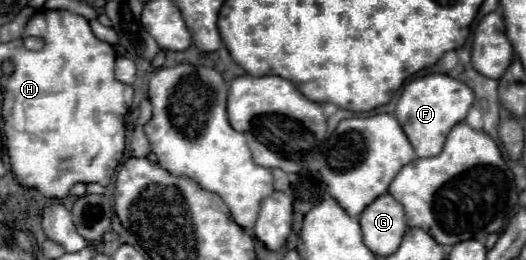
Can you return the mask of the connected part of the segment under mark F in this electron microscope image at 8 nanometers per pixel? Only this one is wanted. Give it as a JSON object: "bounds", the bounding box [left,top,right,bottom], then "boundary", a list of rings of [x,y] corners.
{"bounds":[395,74,473,158],"boundary":[[[427,74],[421,78],[413,78],[401,92],[397,106],[395,106],[395,118],[399,120],[403,132],[407,134],[409,142],[415,148],[415,154],[419,158],[435,156],[439,150],[443,150],[443,142],[451,130],[451,126],[465,120],[469,108],[473,104],[473,90],[447,76],[447,74]]]}

